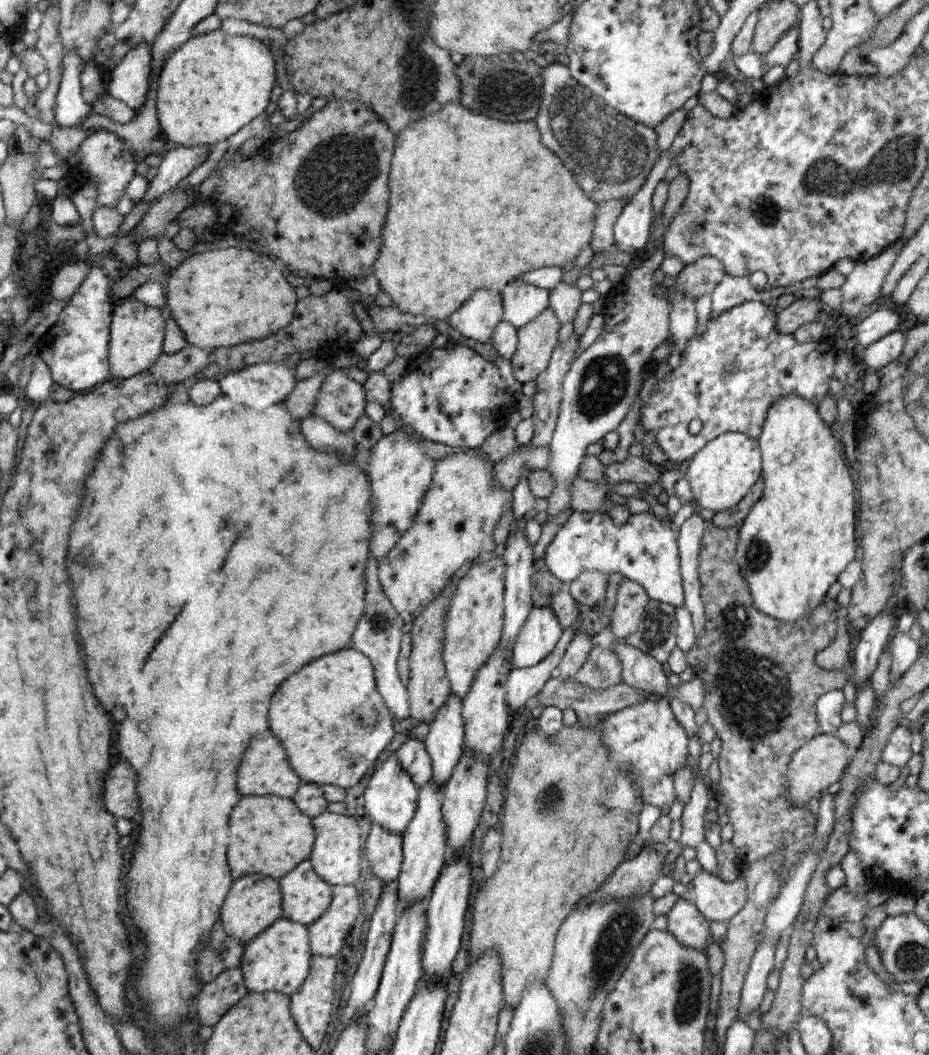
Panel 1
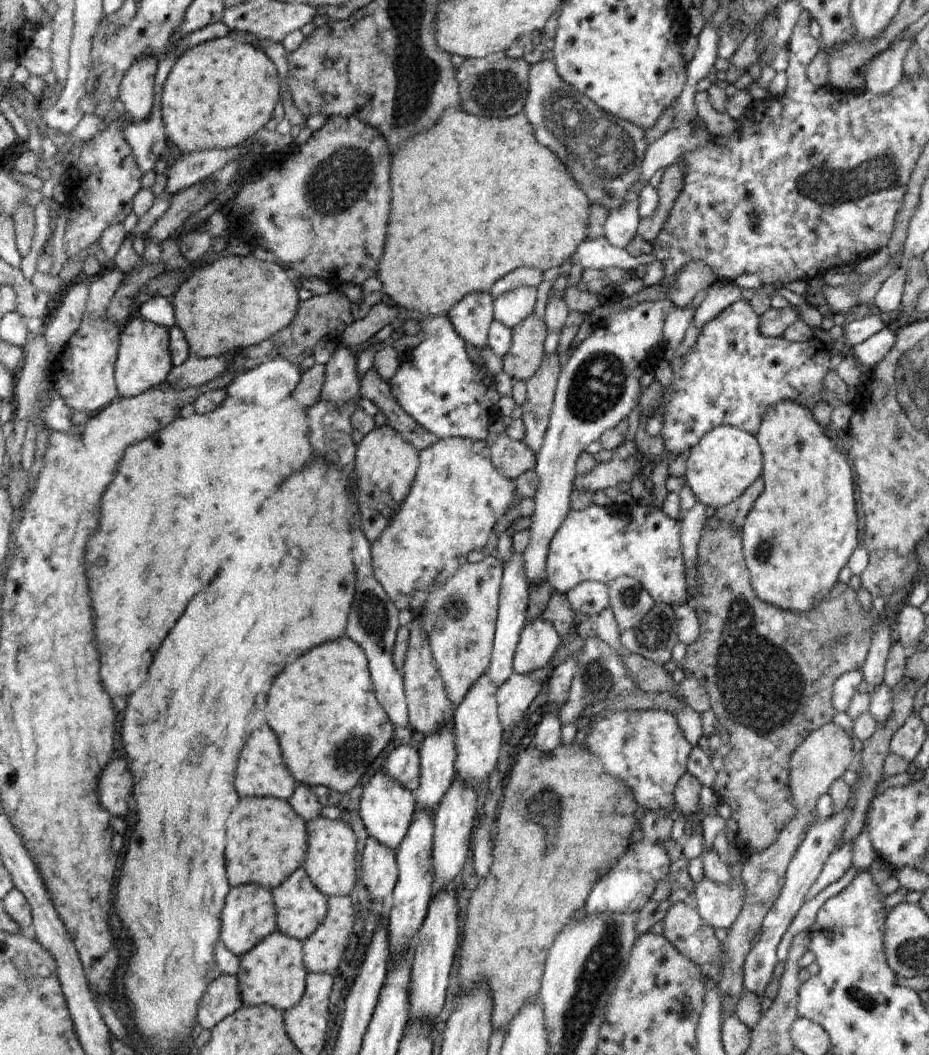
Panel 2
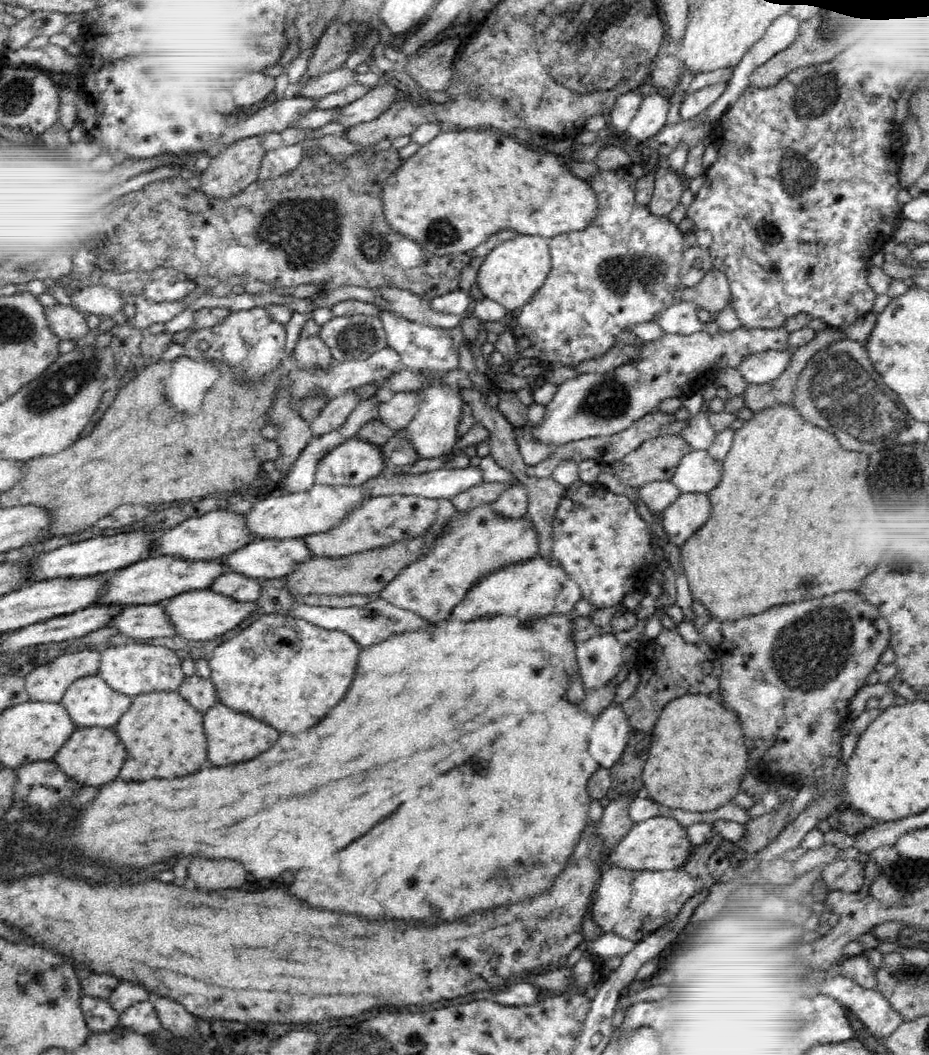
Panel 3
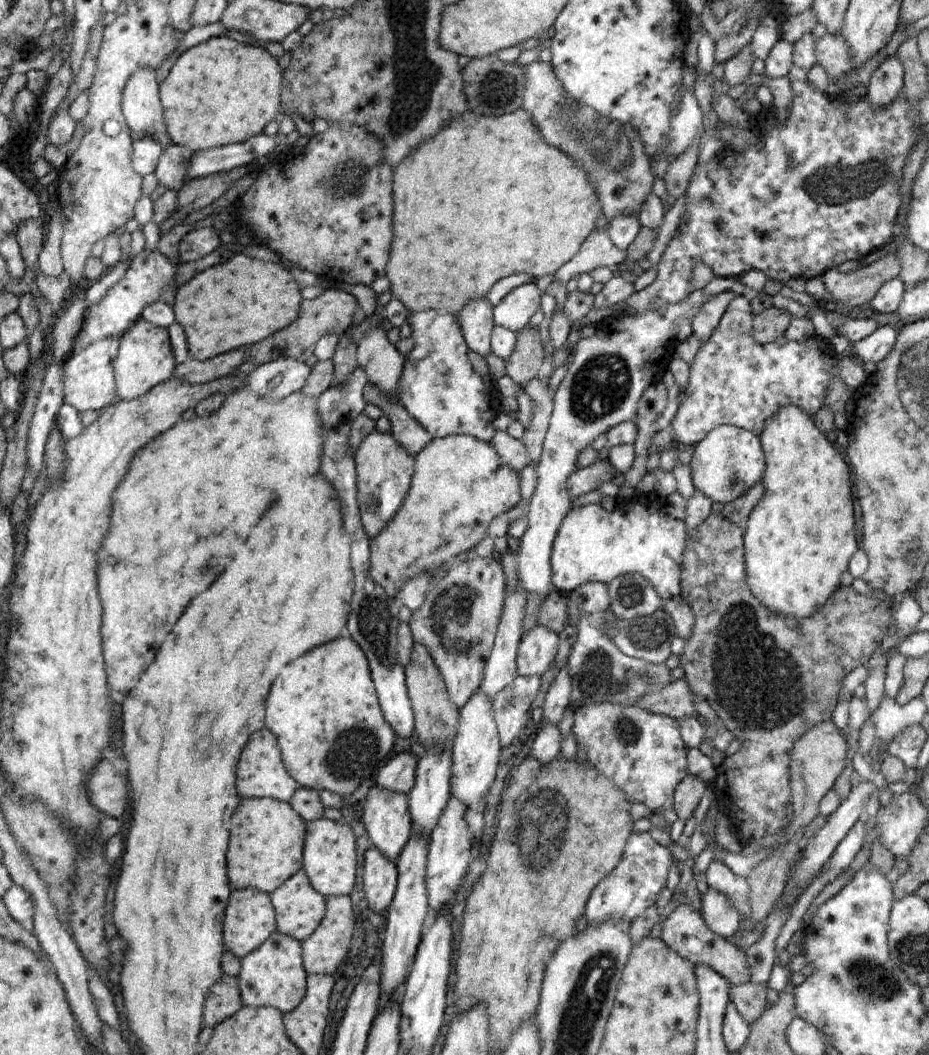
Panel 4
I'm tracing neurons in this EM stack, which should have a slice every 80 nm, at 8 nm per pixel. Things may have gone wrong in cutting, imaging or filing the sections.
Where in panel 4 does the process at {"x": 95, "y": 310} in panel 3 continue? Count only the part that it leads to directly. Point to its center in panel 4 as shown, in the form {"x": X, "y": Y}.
{"x": 716, "y": 909}

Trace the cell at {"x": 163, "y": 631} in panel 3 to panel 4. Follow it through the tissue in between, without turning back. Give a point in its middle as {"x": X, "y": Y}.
{"x": 380, "y": 883}

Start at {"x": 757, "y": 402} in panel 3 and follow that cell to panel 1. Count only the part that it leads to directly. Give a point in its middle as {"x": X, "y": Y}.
{"x": 608, "y": 213}

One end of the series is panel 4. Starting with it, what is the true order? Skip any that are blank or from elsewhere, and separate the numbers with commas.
4, 2, 1, 3

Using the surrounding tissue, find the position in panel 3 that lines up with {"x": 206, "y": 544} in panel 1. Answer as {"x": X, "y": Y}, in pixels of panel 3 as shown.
{"x": 457, "y": 783}

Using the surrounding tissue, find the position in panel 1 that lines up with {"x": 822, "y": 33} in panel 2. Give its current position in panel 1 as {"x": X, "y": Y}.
{"x": 835, "y": 23}

